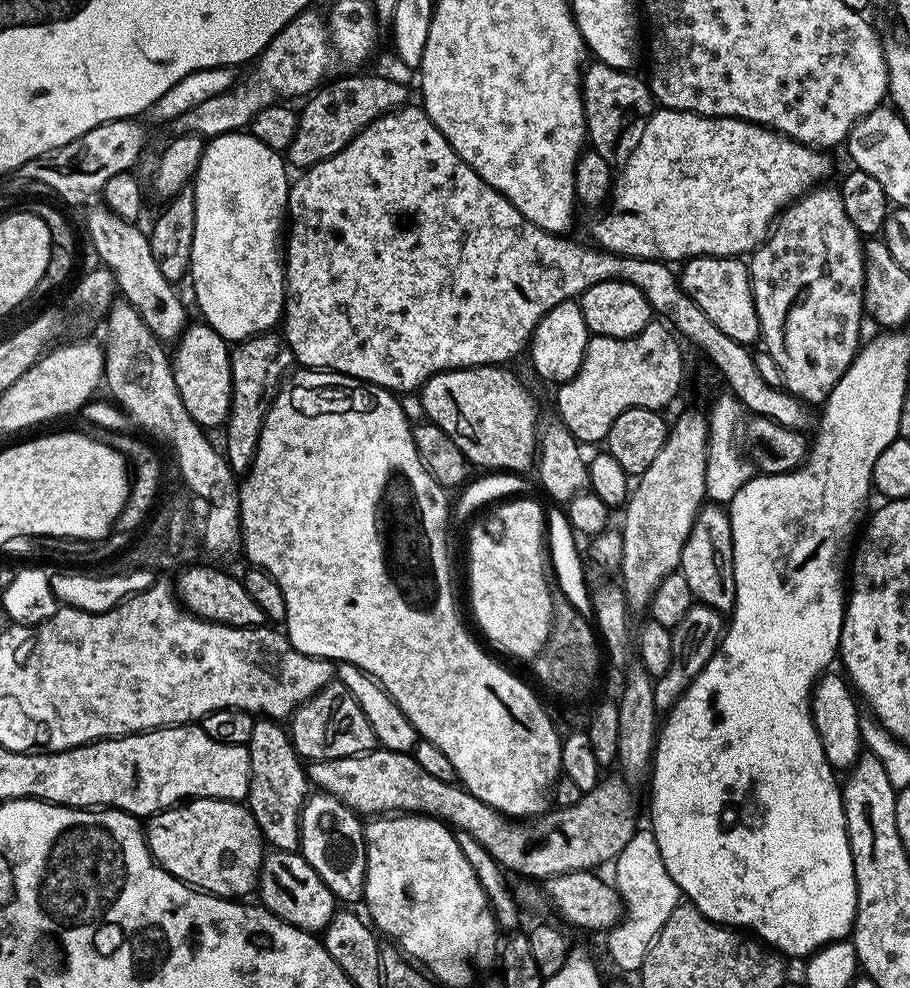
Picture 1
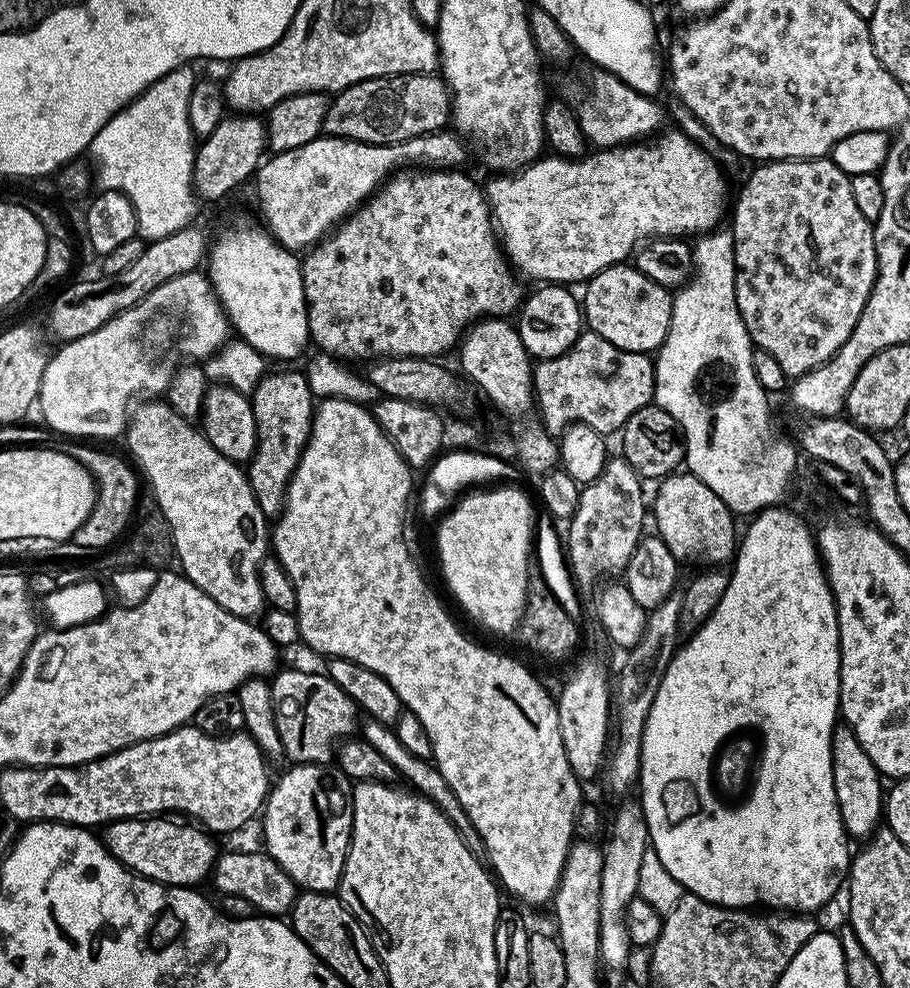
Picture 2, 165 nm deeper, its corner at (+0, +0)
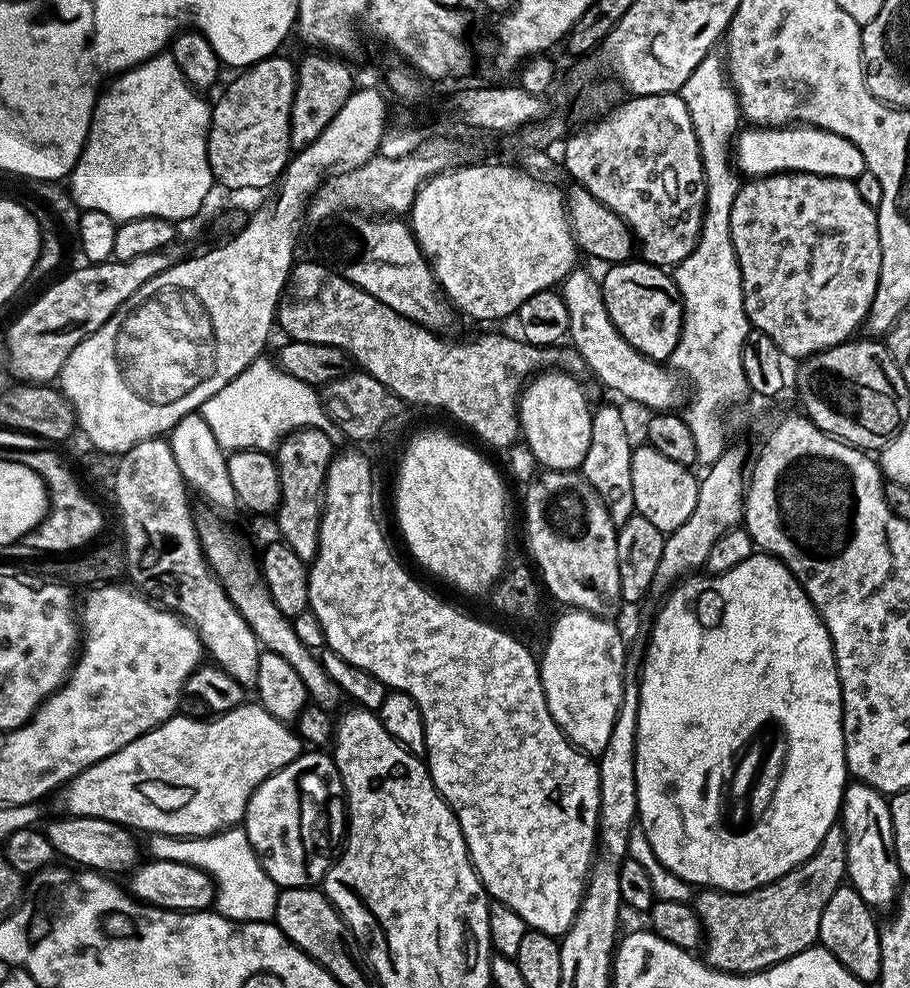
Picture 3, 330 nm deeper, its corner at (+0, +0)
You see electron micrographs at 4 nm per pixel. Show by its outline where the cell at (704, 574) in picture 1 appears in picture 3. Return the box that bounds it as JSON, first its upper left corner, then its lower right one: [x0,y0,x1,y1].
[630,442,700,534]

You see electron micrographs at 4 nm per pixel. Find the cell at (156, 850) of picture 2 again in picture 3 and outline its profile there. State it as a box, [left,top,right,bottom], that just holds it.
[46,814,141,874]

